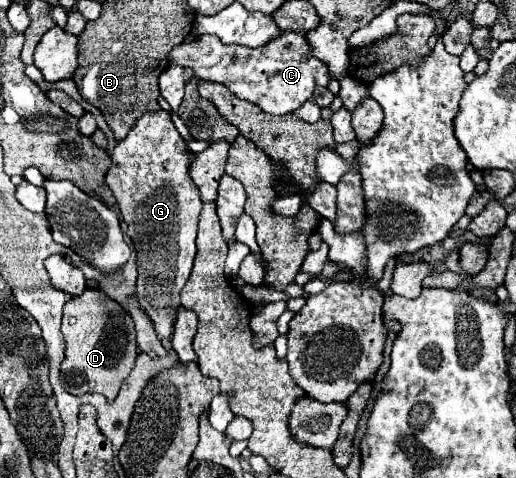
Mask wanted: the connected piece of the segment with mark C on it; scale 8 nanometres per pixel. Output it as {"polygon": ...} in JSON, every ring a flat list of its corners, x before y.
{"polygon":[[283,32,277,40,261,48,225,46,217,36,197,36,193,42,183,42,169,52,169,62,177,66,189,66,201,80,225,84,237,98,257,104,267,114,287,114,297,110,311,98,315,86,327,86,327,66,313,58,305,34]]}

